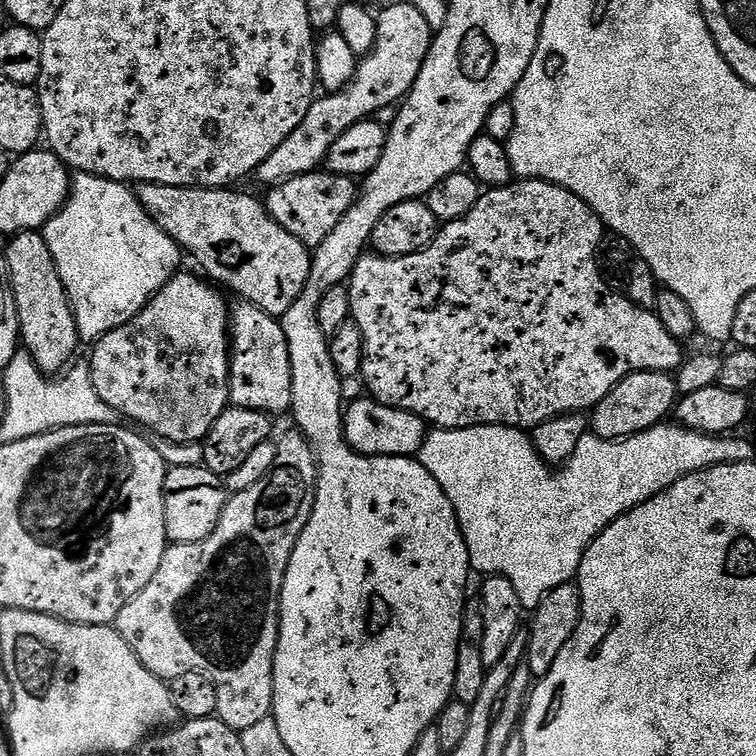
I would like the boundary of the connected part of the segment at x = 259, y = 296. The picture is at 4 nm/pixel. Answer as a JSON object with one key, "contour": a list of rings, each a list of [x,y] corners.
{"contour":[[[136,184],[134,191],[138,202],[146,210],[146,214],[150,214],[152,221],[156,223],[162,230],[166,230],[166,234],[170,234],[170,238],[174,243],[180,245],[185,253],[188,252],[213,276],[213,281],[221,280],[226,287],[232,292],[240,295],[241,301],[258,306],[266,314],[277,318],[283,317],[284,312],[290,308],[290,302],[300,298],[301,294],[308,287],[308,279],[310,278],[310,266],[312,265],[312,252],[309,245],[304,244],[298,238],[294,238],[294,234],[290,234],[290,230],[286,230],[282,226],[278,226],[278,222],[274,222],[274,218],[269,214],[267,207],[263,203],[260,204],[252,196],[247,196],[244,192],[231,192],[231,187],[222,188],[183,188],[182,186],[162,186],[161,184]]]}

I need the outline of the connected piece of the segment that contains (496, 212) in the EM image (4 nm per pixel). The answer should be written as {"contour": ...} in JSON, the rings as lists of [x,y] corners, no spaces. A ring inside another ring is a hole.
{"contour":[[[520,178],[515,182],[489,187],[487,191],[480,195],[474,210],[470,210],[470,214],[466,214],[460,220],[447,221],[437,231],[432,242],[426,245],[421,252],[406,254],[405,256],[381,256],[379,254],[365,254],[361,256],[357,260],[356,265],[352,267],[352,274],[346,281],[346,287],[348,289],[348,297],[350,298],[350,318],[358,326],[358,330],[364,339],[364,357],[360,362],[360,376],[363,379],[363,387],[366,389],[367,395],[379,404],[394,406],[395,408],[406,410],[415,416],[421,416],[429,425],[438,428],[469,428],[479,424],[509,424],[512,428],[531,430],[537,424],[541,424],[554,416],[564,415],[567,412],[587,413],[595,408],[597,402],[604,398],[618,381],[626,379],[631,372],[675,373],[686,356],[686,352],[680,349],[683,348],[681,341],[675,340],[670,334],[670,330],[666,330],[666,326],[662,326],[662,322],[656,317],[655,311],[639,308],[637,304],[630,302],[625,296],[621,296],[619,292],[612,289],[604,281],[603,276],[600,275],[600,269],[596,266],[596,248],[604,235],[606,235],[606,229],[602,221],[596,217],[594,210],[590,210],[590,206],[586,206],[586,202],[579,200],[573,192],[557,184],[552,184],[548,180],[526,180]]]}

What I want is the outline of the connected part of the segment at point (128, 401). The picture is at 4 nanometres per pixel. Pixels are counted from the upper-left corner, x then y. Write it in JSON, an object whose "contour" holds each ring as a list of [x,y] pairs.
{"contour":[[[185,270],[177,271],[176,275],[163,284],[152,295],[152,299],[148,301],[143,309],[136,316],[131,316],[125,324],[118,326],[105,333],[99,340],[91,345],[92,360],[90,359],[90,371],[92,373],[92,385],[94,390],[98,390],[98,398],[102,398],[102,402],[106,402],[106,406],[110,406],[117,414],[117,417],[124,416],[133,425],[139,426],[141,429],[149,428],[153,432],[153,437],[162,440],[172,440],[175,444],[195,444],[203,441],[204,436],[210,430],[210,426],[214,426],[214,422],[219,418],[224,409],[229,407],[230,397],[228,395],[228,362],[230,359],[230,308],[224,305],[224,300],[211,288],[211,283],[203,284],[196,276],[191,276]]]}

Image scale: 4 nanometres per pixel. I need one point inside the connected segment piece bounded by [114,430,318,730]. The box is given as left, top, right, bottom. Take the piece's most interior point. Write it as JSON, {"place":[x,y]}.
{"place":[210,608]}

